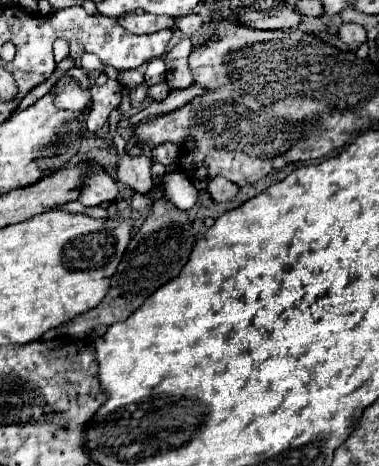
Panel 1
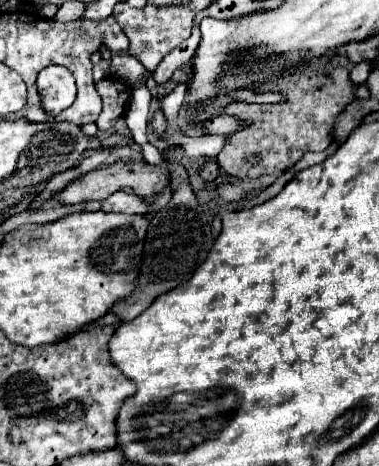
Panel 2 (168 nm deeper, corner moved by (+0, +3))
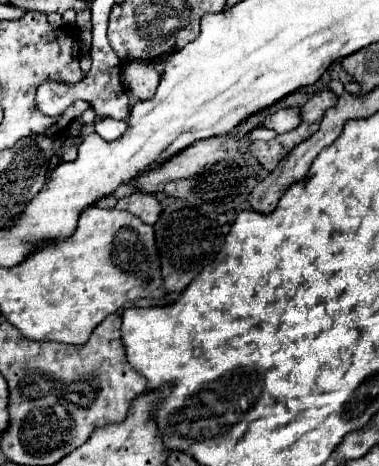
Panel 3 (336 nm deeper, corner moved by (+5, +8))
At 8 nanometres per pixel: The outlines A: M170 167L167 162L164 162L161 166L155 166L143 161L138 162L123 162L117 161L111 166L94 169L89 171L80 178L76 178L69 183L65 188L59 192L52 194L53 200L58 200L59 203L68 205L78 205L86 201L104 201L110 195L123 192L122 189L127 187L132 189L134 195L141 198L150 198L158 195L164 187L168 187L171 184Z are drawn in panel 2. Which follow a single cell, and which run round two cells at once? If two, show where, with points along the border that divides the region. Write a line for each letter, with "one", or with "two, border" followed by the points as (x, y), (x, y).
A: one

